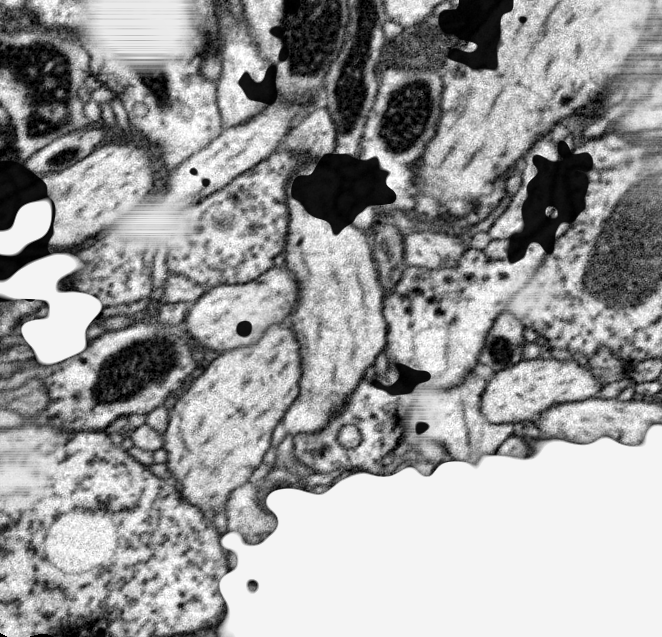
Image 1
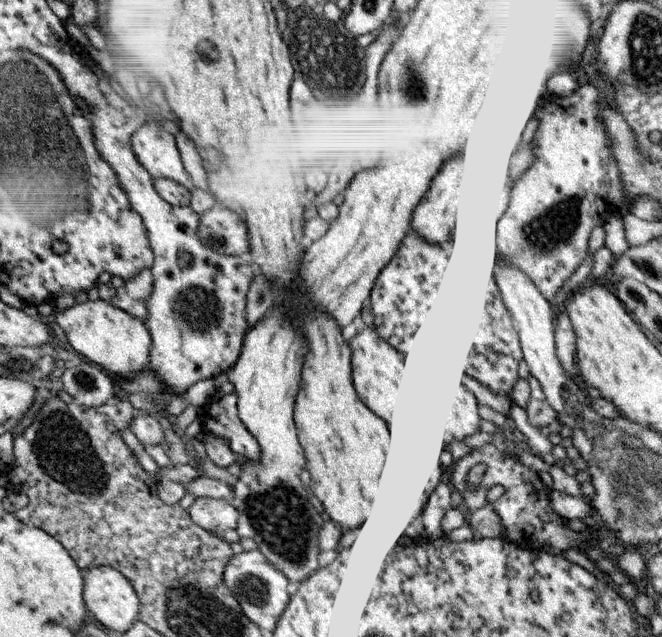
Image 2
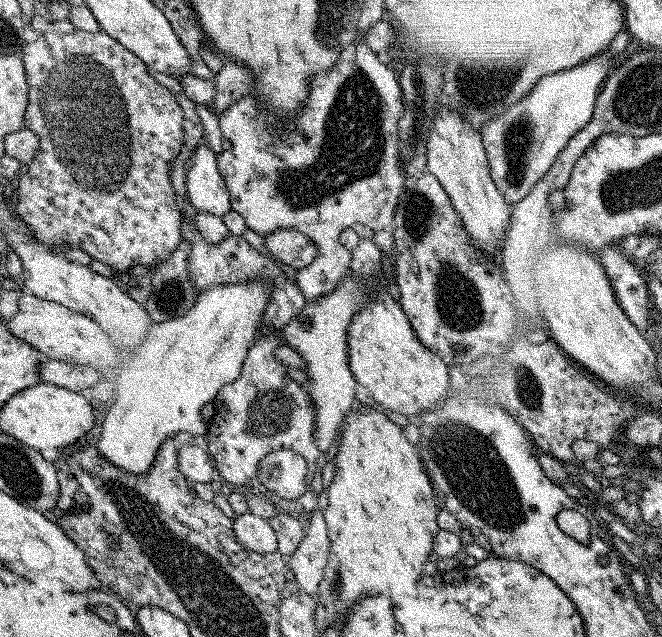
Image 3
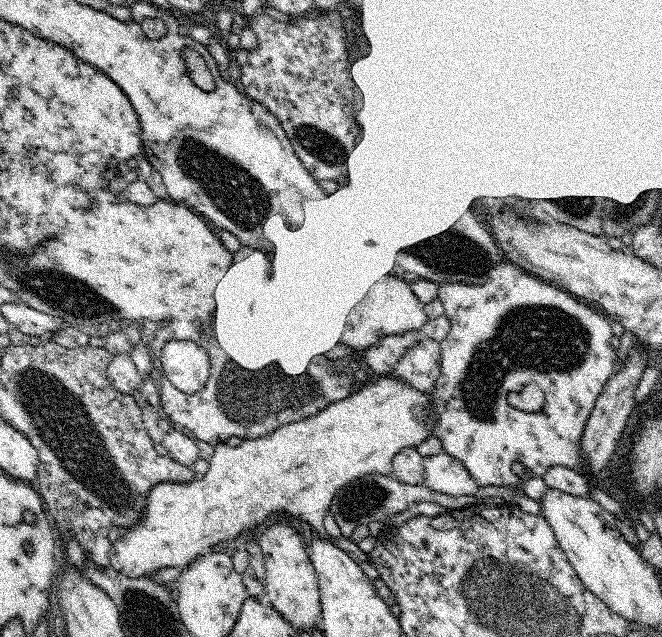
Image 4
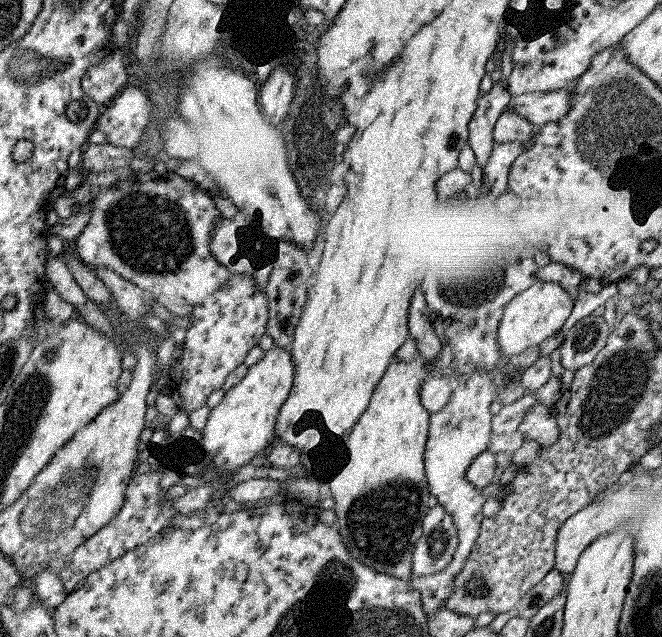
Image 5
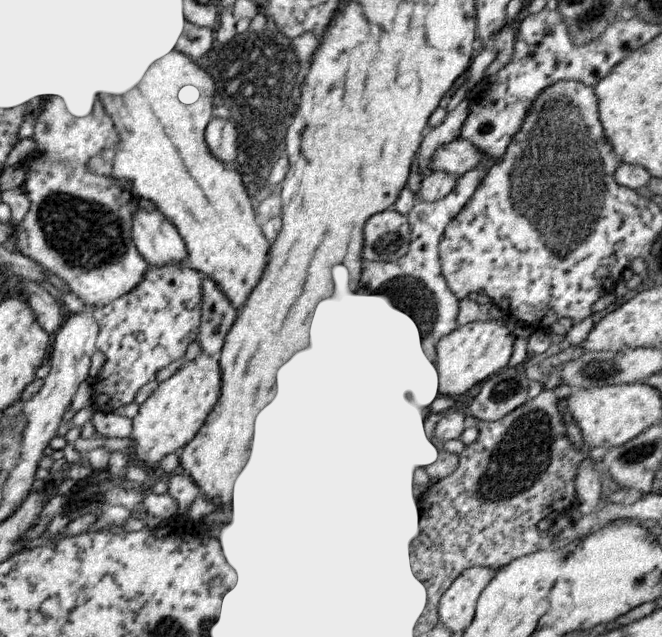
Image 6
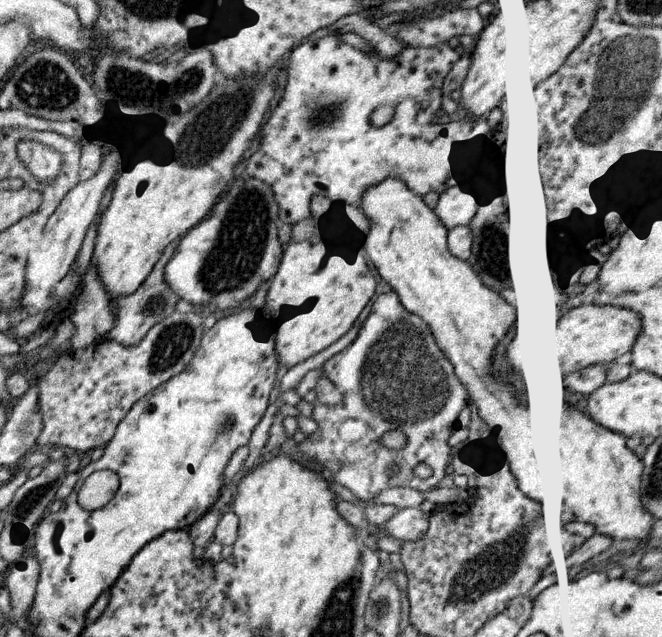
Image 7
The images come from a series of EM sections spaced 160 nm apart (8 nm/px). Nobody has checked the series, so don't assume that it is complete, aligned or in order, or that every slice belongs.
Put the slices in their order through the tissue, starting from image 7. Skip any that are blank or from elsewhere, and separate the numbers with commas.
7, 4, 3, 1, 2, 6, 5

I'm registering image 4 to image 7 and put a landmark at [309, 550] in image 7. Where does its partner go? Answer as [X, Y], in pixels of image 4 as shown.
[105, 260]

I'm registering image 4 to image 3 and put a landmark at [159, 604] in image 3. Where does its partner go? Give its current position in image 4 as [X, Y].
[45, 471]

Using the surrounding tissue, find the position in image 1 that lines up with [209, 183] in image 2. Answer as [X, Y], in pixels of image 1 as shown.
[484, 215]

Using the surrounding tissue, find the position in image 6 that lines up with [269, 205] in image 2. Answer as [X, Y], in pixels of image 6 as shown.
[327, 211]

